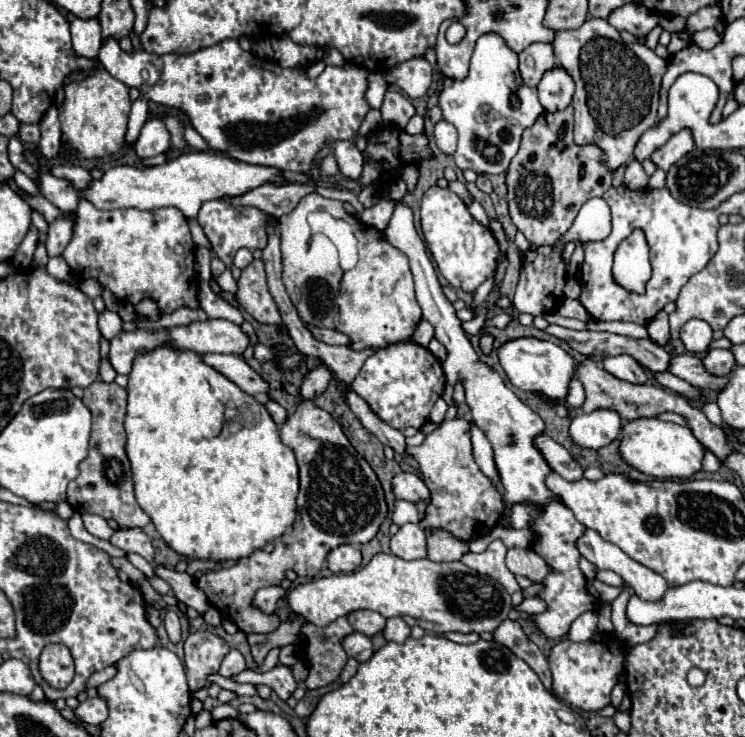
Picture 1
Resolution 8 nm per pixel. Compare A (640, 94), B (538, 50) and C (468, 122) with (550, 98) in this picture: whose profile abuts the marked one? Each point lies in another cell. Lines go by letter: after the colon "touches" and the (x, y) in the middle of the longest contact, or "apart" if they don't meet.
A: touches (572, 78)
B: touches (543, 73)
C: touches (539, 100)

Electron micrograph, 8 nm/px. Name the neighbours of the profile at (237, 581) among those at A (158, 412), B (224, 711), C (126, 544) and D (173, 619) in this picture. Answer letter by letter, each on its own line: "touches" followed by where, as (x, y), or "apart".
A: touches (298, 482)
B: apart
C: apart
D: apart

